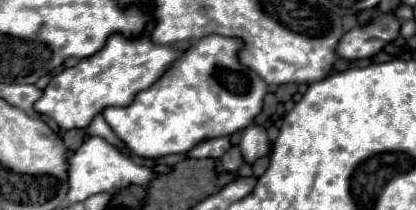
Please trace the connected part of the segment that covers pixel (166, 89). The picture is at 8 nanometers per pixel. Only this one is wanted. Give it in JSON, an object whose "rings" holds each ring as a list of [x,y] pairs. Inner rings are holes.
{"rings":[[[208,35],[196,43],[192,43],[184,57],[176,59],[170,69],[146,91],[140,91],[132,105],[128,107],[108,107],[104,109],[104,117],[112,131],[140,157],[156,159],[166,155],[178,155],[188,153],[198,143],[212,139],[212,137],[224,137],[232,135],[248,125],[254,123],[254,117],[262,111],[264,95],[268,93],[266,81],[254,73],[252,69],[240,65],[238,61],[240,53],[240,41],[236,37],[222,37],[222,35]]]}

